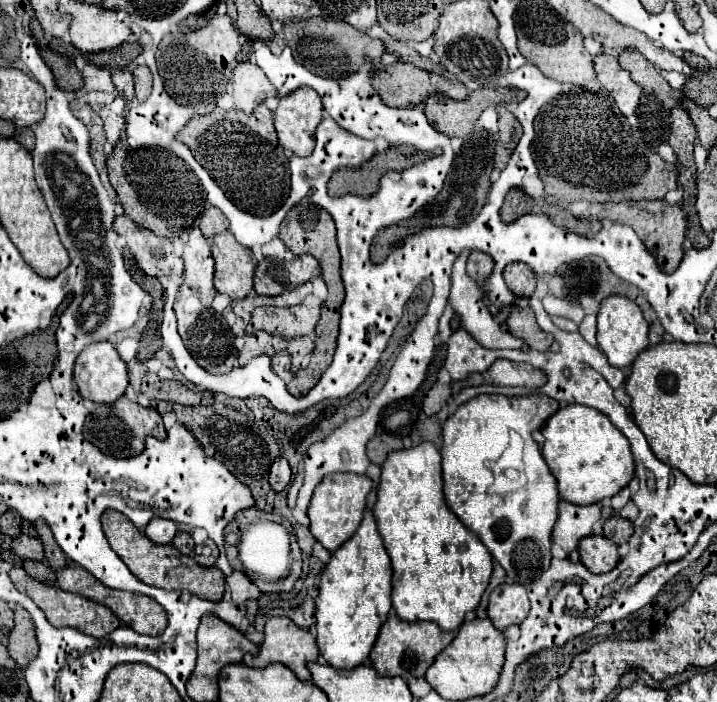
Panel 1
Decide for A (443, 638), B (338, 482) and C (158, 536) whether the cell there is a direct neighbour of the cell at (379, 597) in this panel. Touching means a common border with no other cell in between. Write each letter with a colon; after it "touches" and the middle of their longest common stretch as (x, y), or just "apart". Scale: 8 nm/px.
A: touches (377, 636)
B: touches (353, 534)
C: apart

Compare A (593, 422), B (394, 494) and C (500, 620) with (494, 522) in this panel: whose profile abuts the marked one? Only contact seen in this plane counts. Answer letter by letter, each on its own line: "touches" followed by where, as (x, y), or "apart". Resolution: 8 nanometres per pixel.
A: touches (551, 471)
B: touches (453, 511)
C: touches (517, 583)

